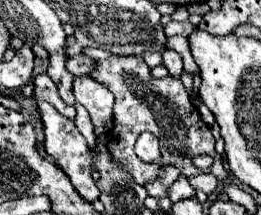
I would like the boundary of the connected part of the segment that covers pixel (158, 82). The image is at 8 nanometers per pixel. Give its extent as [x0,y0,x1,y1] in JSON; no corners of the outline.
[88,55,228,185]

